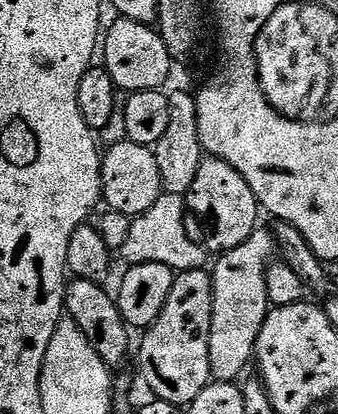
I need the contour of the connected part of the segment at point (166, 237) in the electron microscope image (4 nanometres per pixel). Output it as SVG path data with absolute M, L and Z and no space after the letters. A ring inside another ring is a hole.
M161 193L158 203L150 207L140 217L131 218L128 238L124 241L124 249L128 252L132 265L142 263L162 263L169 265L173 271L185 269L202 269L209 264L210 257L203 244L192 242L188 229L184 226L186 217L186 201L173 193ZM209 260L209 261L208 261ZM208 261L208 262L207 262Z

